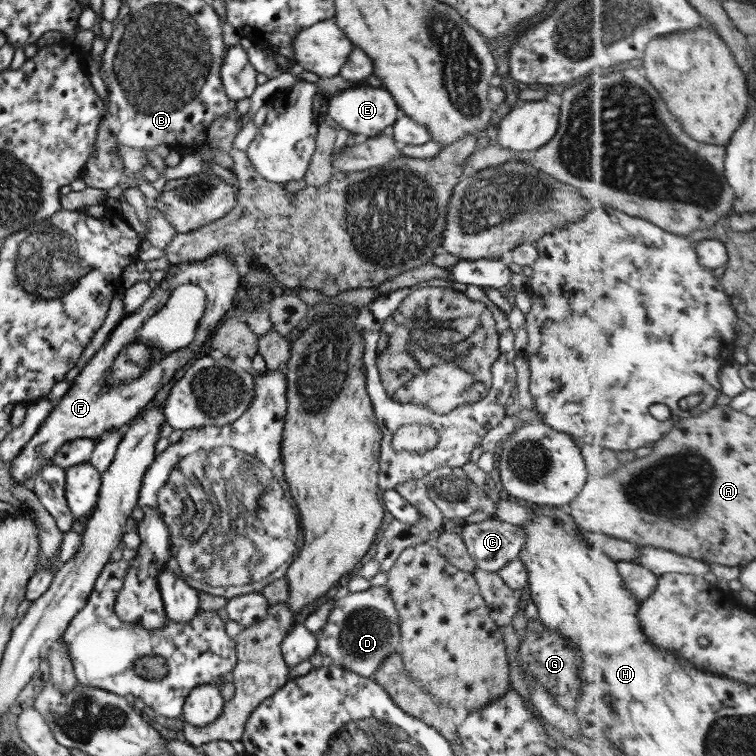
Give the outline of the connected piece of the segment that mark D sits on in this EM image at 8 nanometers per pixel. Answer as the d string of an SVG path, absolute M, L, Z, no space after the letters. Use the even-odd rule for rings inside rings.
M385 585L370 586L361 592L341 592L334 598L325 624L314 635L316 650L329 663L363 678L373 679L375 671L389 654L401 652L397 613L392 608L391 593Z

